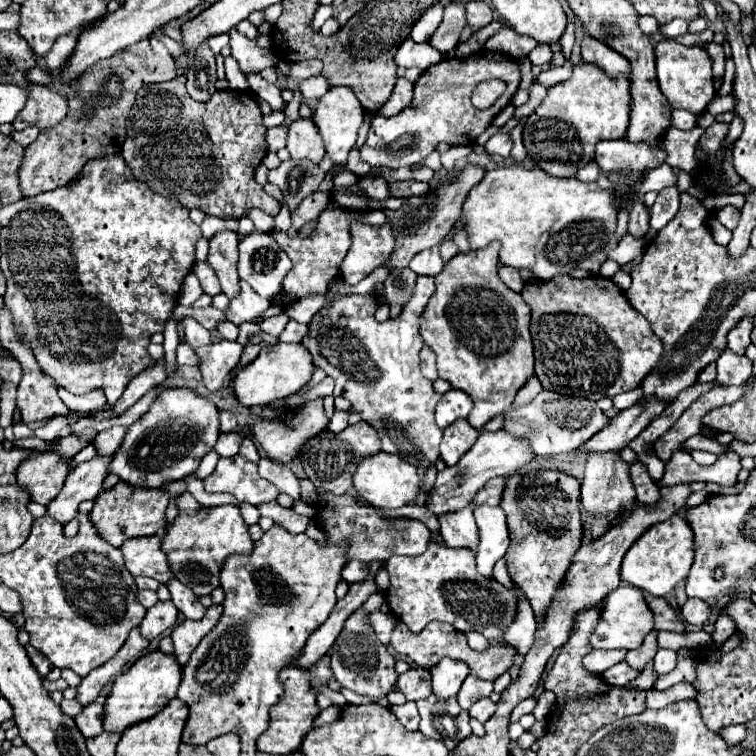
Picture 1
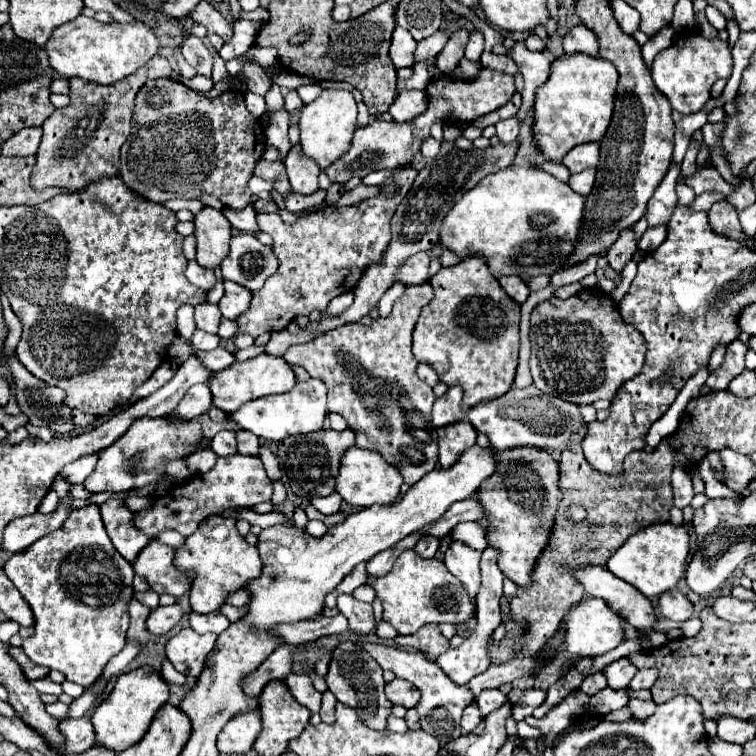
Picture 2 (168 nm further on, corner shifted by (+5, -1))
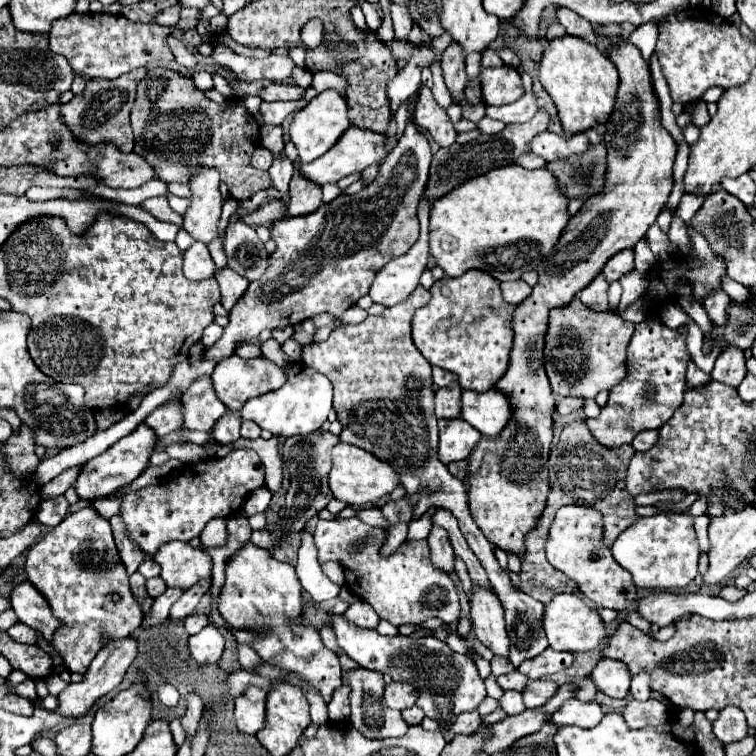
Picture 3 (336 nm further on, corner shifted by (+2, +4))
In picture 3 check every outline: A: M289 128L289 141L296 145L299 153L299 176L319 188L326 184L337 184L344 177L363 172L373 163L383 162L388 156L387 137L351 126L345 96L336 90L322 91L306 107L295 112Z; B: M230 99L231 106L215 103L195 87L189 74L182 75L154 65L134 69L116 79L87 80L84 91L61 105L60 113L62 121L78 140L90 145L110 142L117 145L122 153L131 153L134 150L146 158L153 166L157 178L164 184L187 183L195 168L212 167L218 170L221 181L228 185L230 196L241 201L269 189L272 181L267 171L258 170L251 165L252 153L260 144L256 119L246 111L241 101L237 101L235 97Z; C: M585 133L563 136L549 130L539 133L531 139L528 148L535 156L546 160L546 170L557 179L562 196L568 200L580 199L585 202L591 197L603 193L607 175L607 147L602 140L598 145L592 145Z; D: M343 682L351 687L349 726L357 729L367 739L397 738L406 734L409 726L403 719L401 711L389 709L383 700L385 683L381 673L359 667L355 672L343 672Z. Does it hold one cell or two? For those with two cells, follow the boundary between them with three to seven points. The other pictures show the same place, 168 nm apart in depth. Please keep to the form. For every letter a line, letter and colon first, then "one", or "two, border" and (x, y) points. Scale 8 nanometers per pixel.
A: two, border (350, 125), (335, 143), (320, 156), (307, 163), (299, 162)
B: two, border (148, 68), (136, 85), (133, 105), (129, 112), (134, 137), (133, 149)
C: two, border (591, 144), (582, 152), (569, 154), (547, 162)
D: one

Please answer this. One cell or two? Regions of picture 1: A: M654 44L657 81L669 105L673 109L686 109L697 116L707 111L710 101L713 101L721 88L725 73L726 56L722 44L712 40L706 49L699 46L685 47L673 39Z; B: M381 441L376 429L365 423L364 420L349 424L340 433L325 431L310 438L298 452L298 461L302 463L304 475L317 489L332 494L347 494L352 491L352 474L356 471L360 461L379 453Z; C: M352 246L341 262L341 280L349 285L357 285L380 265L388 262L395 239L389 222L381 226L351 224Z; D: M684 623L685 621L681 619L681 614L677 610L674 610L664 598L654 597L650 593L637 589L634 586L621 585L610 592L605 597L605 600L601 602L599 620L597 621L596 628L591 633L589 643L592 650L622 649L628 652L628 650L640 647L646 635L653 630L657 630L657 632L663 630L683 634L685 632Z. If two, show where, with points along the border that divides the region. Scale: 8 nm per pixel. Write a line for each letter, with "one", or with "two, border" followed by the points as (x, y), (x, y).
A: two, border (706, 48), (707, 55), (711, 61), (714, 79), (713, 87), (716, 91)
B: one
C: one
D: two, border (641, 590), (640, 592), (653, 615), (655, 629)

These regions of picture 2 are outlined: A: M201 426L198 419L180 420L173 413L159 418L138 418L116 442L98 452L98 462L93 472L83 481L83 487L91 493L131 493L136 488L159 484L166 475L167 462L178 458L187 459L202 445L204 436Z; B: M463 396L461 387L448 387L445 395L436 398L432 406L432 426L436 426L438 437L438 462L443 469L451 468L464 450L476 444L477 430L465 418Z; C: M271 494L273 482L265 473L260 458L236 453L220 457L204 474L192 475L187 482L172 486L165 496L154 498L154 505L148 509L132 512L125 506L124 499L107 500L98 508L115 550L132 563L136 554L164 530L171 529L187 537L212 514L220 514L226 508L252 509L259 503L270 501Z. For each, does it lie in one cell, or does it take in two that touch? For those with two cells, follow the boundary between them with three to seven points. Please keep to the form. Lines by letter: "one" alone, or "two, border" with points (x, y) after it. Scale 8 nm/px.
A: one
B: two, border (464, 419), (450, 423), (436, 428)
C: two, border (136, 513), (133, 518), (134, 523), (151, 538)

